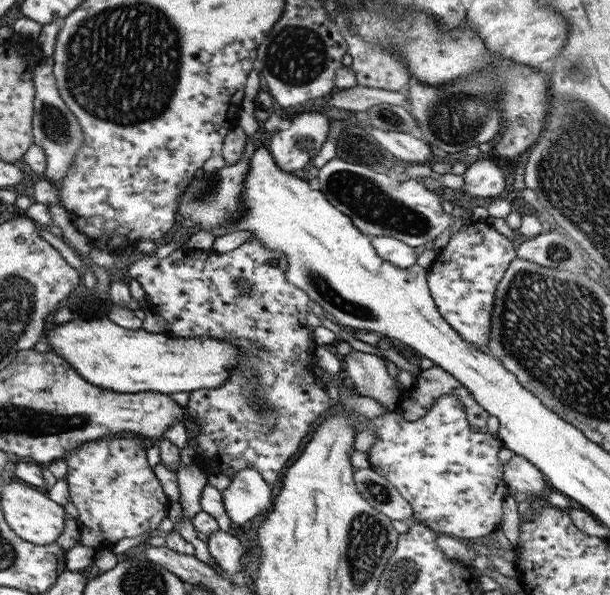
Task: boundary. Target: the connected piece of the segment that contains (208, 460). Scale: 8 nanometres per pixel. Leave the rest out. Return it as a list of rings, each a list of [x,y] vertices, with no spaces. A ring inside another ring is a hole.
[[[251,237],[238,249],[222,254],[187,247],[176,249],[170,255],[135,252],[128,265],[130,275],[140,282],[146,293],[146,302],[172,325],[168,332],[170,335],[190,338],[210,336],[230,341],[240,348],[240,354],[244,354],[244,359],[226,379],[222,389],[188,392],[188,414],[194,423],[200,425],[198,436],[194,439],[198,466],[206,475],[225,473],[231,479],[242,469],[254,469],[273,487],[280,471],[308,435],[312,423],[331,406],[326,388],[316,376],[316,371],[312,370],[317,344],[312,340],[314,328],[307,320],[310,298],[286,278],[286,255],[265,247],[262,240]],[[240,280],[247,280],[250,284],[252,291],[248,295],[240,291]]]

